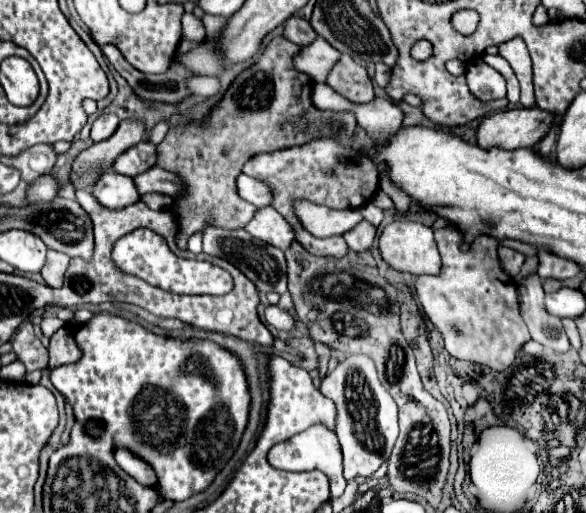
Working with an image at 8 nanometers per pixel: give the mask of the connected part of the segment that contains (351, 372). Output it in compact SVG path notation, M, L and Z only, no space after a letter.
M348 354L346 360L322 380L320 392L336 402L336 436L344 454L344 478L368 478L388 460L398 436L398 406L380 384L376 366L366 354Z

